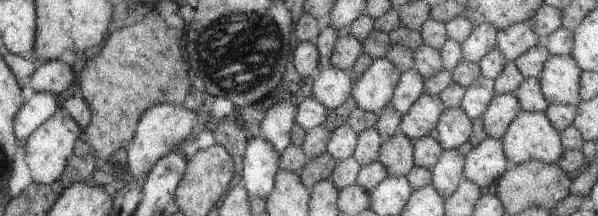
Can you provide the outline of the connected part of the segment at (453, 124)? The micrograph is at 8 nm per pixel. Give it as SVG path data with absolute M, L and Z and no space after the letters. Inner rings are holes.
M461 107L444 108L435 125L437 142L443 150L456 149L468 141L471 129L472 120L465 116Z

